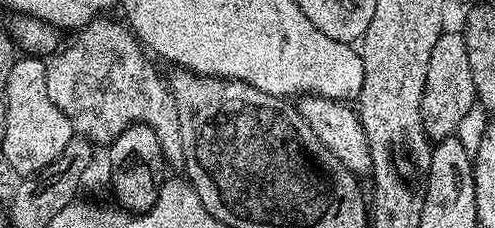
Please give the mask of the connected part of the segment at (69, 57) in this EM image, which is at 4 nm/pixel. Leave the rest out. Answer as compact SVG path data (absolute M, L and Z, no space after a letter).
M112 17L92 19L85 27L79 28L73 34L76 36L72 44L61 46L45 62L46 90L50 92L50 101L66 113L73 132L93 145L110 145L122 129L141 123L150 125L150 129L158 133L160 148L169 164L183 164L178 105L174 105L165 76L152 68L153 60L142 50L140 40L131 30L119 18L108 18Z

